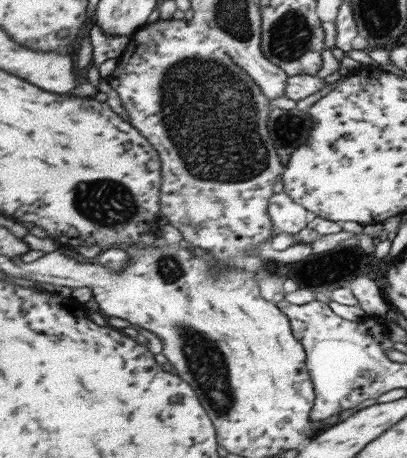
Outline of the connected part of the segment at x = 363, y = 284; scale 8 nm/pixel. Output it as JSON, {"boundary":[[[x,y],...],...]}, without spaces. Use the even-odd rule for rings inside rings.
{"boundary":[[[358,276],[351,280],[348,286],[357,300],[357,306],[364,311],[365,315],[384,317],[388,311],[388,304],[384,302],[376,281]]]}

